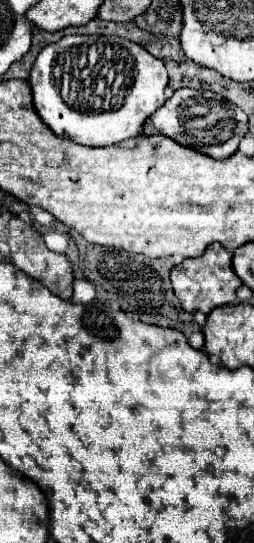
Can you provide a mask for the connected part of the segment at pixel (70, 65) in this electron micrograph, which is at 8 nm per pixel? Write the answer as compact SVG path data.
M64 36L62 40L54 42L54 44L48 44L36 58L32 70L30 70L30 78L28 78L28 84L30 84L30 90L32 90L32 102L34 102L34 110L36 114L40 116L40 120L44 124L48 124L48 128L56 134L56 136L62 136L62 138L70 138L72 142L76 144L82 144L82 146L112 146L112 144L118 144L122 140L128 140L128 138L134 138L134 136L140 136L142 134L142 126L146 122L146 118L150 114L154 114L164 102L166 102L166 84L168 84L168 72L166 72L166 66L162 60L154 58L148 50L144 50L142 46L138 46L136 42L130 42L126 38L120 38L120 36Z

